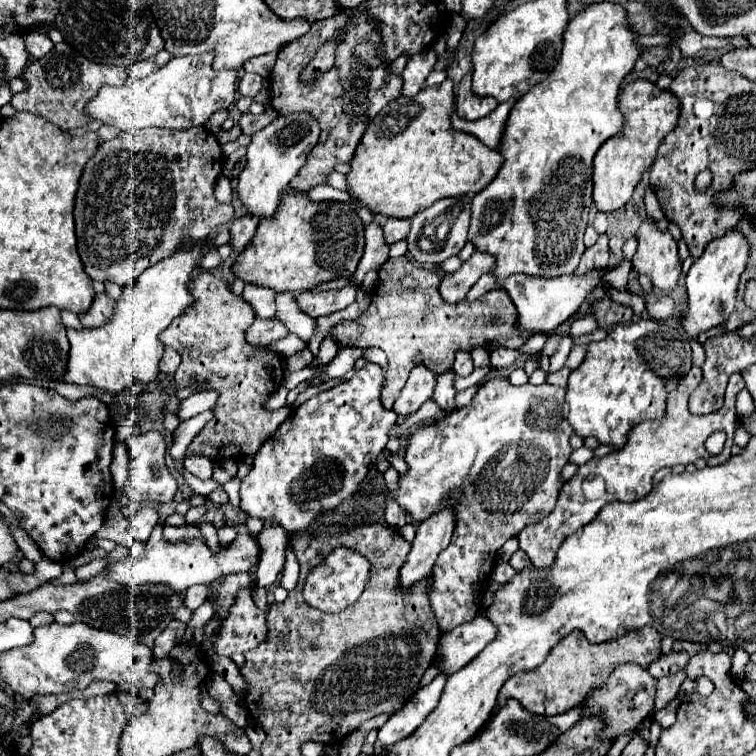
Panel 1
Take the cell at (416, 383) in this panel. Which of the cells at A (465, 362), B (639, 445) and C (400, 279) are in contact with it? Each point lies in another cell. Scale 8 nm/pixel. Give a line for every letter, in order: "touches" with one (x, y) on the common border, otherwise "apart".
A: apart
B: apart
C: touches (403, 386)

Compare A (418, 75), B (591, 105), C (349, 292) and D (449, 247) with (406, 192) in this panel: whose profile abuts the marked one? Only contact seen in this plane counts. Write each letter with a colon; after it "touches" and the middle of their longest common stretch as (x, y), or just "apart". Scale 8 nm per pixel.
A: touches (412, 96)
B: touches (496, 173)
C: apart
D: touches (439, 200)

